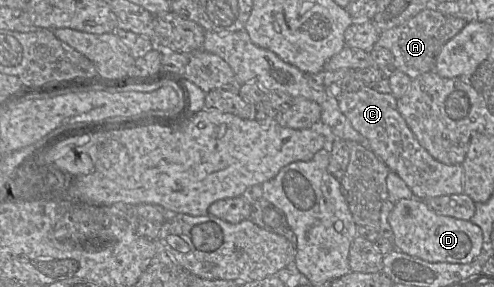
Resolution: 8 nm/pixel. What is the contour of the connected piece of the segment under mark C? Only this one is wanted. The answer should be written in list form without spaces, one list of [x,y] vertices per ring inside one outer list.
[[[363,86],[356,92],[340,93],[337,99],[340,111],[369,141],[371,151],[405,182],[416,198],[426,200],[464,192],[462,165],[443,164],[419,144],[398,112],[397,99],[391,93],[383,94]]]

